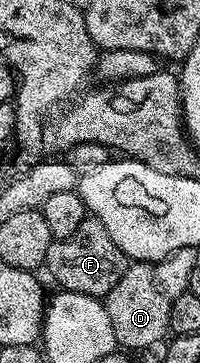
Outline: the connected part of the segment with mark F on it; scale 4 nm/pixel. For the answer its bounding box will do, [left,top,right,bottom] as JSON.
[44,218,127,298]

